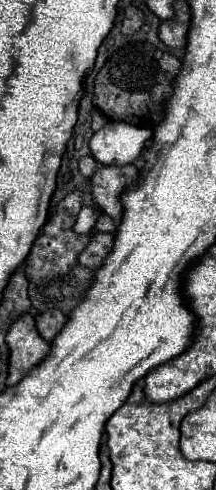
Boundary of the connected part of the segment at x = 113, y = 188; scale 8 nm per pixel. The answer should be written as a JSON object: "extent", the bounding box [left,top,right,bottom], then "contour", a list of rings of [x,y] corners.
{"extent":[89,165,139,219],"contour":[[[99,165],[95,173],[89,177],[91,179],[91,195],[95,205],[109,215],[111,219],[119,219],[123,209],[119,195],[123,187],[139,177],[139,169],[133,165],[123,165],[123,167],[103,167]]]}

